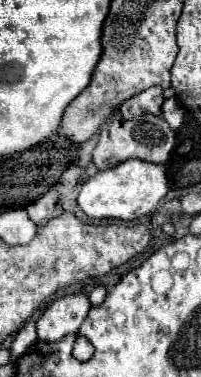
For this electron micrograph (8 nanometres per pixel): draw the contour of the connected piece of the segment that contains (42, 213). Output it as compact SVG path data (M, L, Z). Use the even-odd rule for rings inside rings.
M50 191L50 193L42 195L38 201L34 201L32 205L28 205L26 211L28 211L30 219L32 219L34 223L42 223L42 221L50 219L50 217L52 217L52 211L54 211L54 207L56 207L56 199L58 199L58 197L56 197L56 191Z

